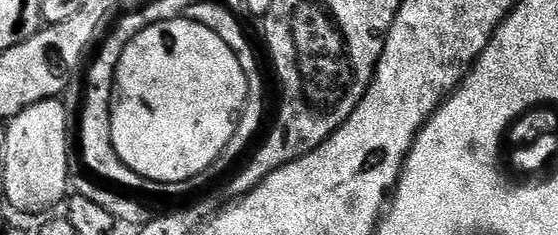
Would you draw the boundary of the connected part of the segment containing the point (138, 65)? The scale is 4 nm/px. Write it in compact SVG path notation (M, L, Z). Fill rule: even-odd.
M180 17L164 23L149 25L137 37L133 37L133 41L127 48L118 52L117 59L119 59L119 64L113 68L117 94L111 109L113 149L117 149L117 157L121 157L121 161L125 165L129 165L129 169L133 169L135 175L151 179L154 183L184 183L189 181L189 177L197 177L202 171L209 169L209 165L213 165L213 161L217 161L217 157L225 149L225 145L229 145L235 132L235 125L239 122L243 107L247 104L245 73L241 70L241 64L237 62L233 49L229 49L229 45L225 45L225 41L221 41L221 37L217 37L217 33L213 33L213 29L205 29L205 25L201 25L197 21Z

